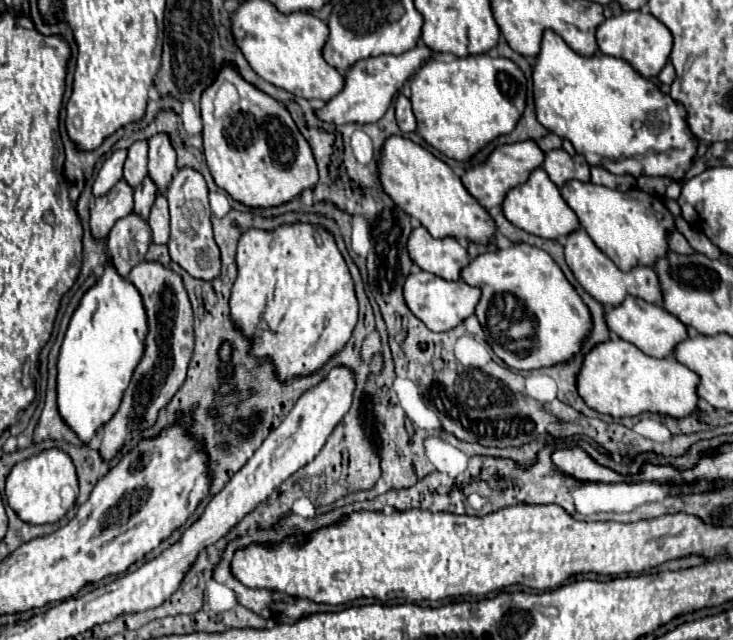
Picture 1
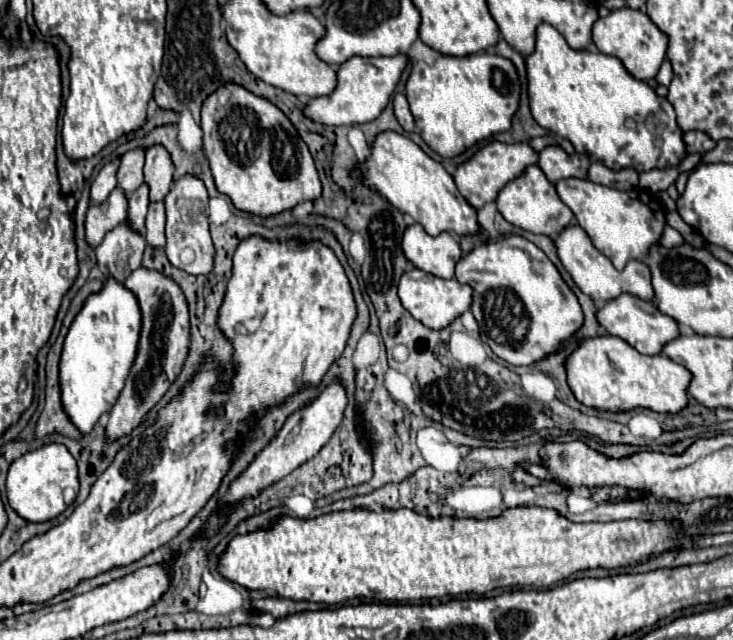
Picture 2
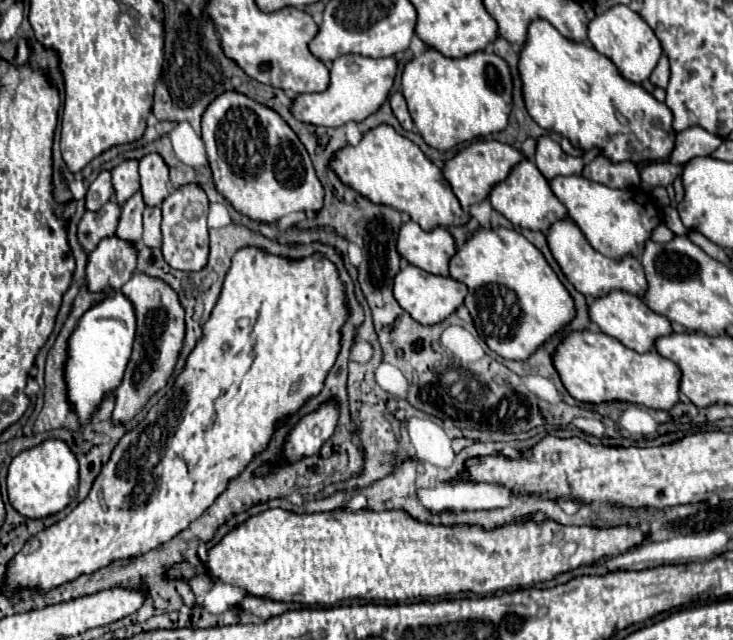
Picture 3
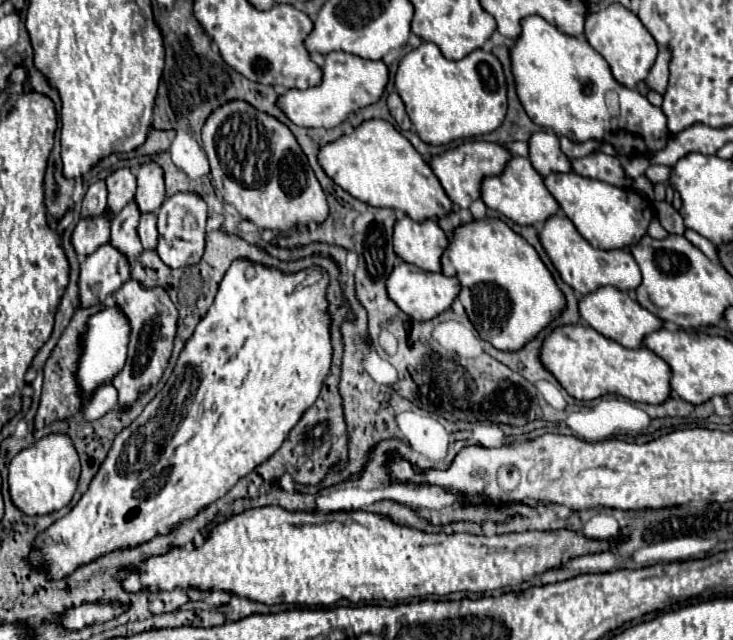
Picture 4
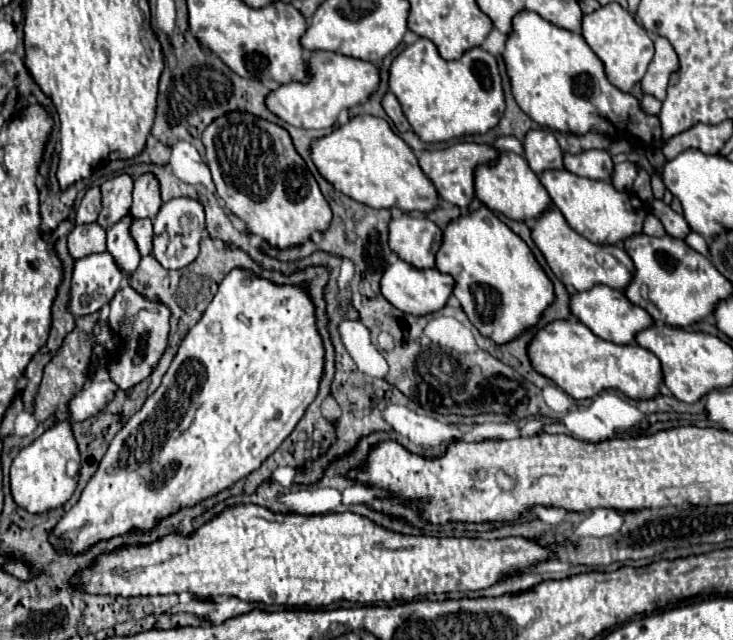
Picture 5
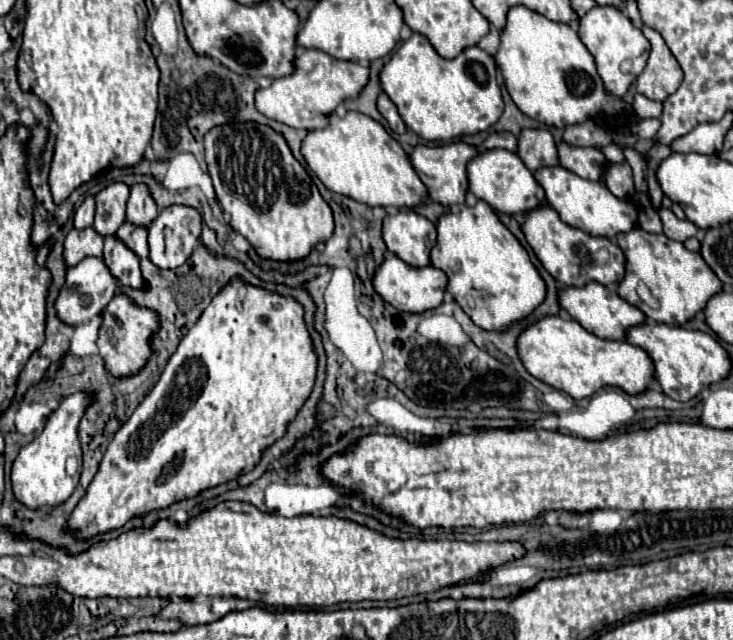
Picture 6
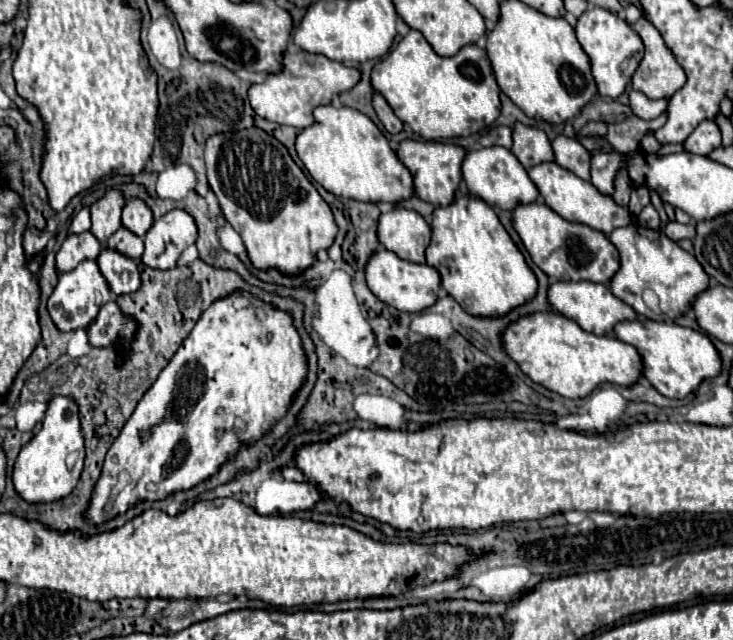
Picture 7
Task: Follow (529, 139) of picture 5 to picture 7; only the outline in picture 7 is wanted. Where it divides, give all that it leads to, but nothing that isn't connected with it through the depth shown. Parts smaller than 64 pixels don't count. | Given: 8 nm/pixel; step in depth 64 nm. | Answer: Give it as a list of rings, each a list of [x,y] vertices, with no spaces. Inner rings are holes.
[[[516,122],[512,128],[512,148],[510,150],[524,168],[532,168],[540,162],[554,160],[546,134],[538,128],[524,126],[520,122]]]

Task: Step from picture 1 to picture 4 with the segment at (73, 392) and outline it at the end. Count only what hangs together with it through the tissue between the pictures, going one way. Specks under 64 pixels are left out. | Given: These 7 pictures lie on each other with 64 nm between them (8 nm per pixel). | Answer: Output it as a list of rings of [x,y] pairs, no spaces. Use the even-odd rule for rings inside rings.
[[[112,306],[88,320],[88,330],[82,336],[82,354],[78,366],[82,398],[88,398],[92,394],[92,388],[96,388],[96,384],[104,384],[104,380],[110,382],[114,374],[120,372],[120,368],[126,362],[126,348],[128,348],[128,320],[124,320],[120,308]]]

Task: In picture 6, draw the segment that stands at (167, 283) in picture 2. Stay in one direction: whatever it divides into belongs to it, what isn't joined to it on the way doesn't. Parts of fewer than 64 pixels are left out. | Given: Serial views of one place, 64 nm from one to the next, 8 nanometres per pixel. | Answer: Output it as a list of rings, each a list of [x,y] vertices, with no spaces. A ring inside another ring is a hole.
[[[118,294],[114,296],[108,306],[102,312],[102,326],[98,328],[98,352],[108,362],[108,370],[114,376],[130,376],[132,372],[138,372],[144,366],[144,360],[148,360],[148,336],[156,330],[156,314],[148,312],[146,308],[136,308],[128,296]]]

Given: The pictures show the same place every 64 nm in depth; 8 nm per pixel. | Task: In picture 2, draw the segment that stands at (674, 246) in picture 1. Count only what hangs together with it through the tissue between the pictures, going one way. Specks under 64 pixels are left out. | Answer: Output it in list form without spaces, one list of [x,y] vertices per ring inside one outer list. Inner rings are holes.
[[[664,226],[664,232],[660,236],[660,244],[664,244],[664,248],[672,248],[676,244],[680,244],[684,238],[680,236],[680,232],[676,232],[672,226]]]

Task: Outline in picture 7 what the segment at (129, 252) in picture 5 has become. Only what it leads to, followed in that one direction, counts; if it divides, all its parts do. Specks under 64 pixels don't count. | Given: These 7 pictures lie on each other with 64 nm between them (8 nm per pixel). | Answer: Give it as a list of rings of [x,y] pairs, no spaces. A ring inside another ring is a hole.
[[[102,250],[96,262],[114,296],[132,294],[140,288],[140,272],[134,260],[122,256],[120,252]]]

